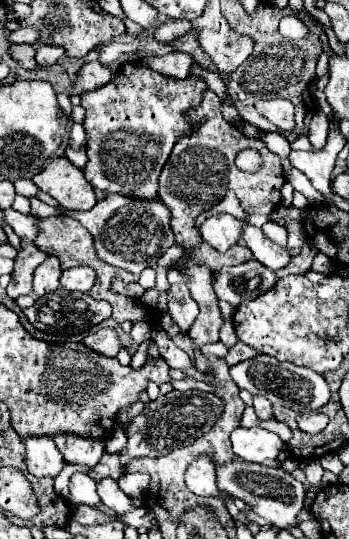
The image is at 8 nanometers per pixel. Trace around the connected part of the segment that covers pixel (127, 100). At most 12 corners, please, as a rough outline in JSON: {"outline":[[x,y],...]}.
{"outline":[[125,64],[81,94],[83,172],[107,194],[159,200],[205,82]]}

